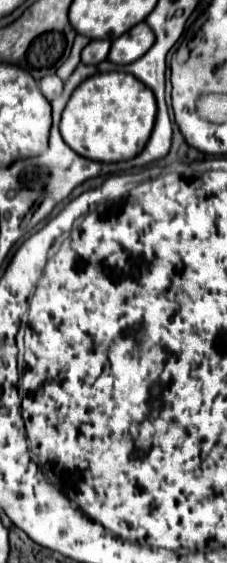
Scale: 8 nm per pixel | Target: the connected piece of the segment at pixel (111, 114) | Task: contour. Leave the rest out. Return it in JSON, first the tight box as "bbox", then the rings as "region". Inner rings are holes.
{"bbox":[60,73,156,163],"region":[[[96,73],[82,81],[72,93],[60,119],[60,135],[70,149],[76,149],[82,157],[102,163],[118,163],[136,157],[154,127],[156,99],[154,93],[136,81],[130,73]]]}

